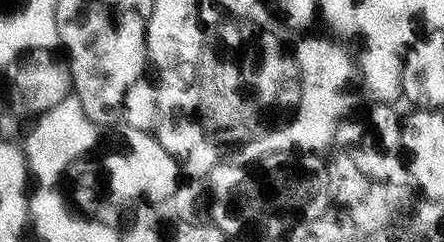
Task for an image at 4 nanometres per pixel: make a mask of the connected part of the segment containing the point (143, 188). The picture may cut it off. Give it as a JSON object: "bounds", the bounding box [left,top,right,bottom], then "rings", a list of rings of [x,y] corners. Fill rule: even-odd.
{"bounds":[101,127,181,203],"rings":[[[123,127],[119,138],[111,145],[111,150],[101,160],[101,169],[105,174],[105,189],[119,201],[130,203],[163,203],[170,202],[175,188],[181,184],[179,163],[153,135]]]}

